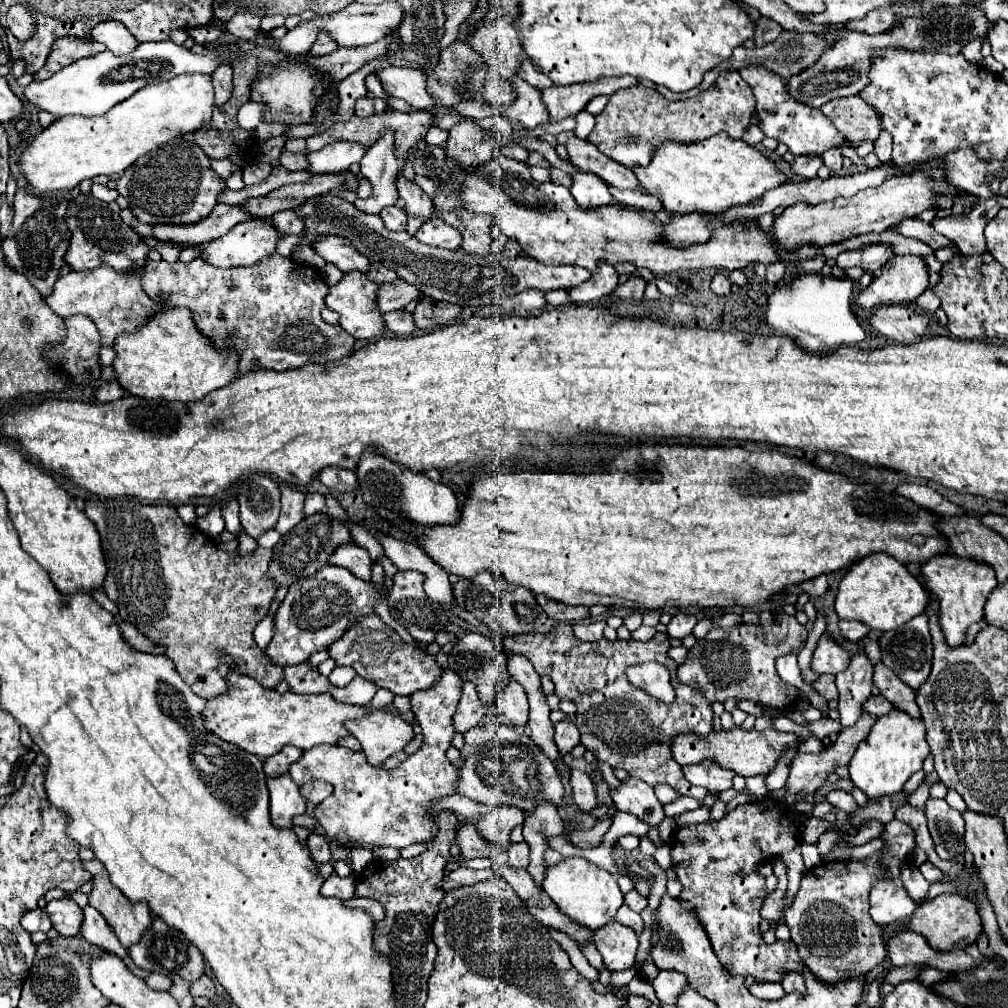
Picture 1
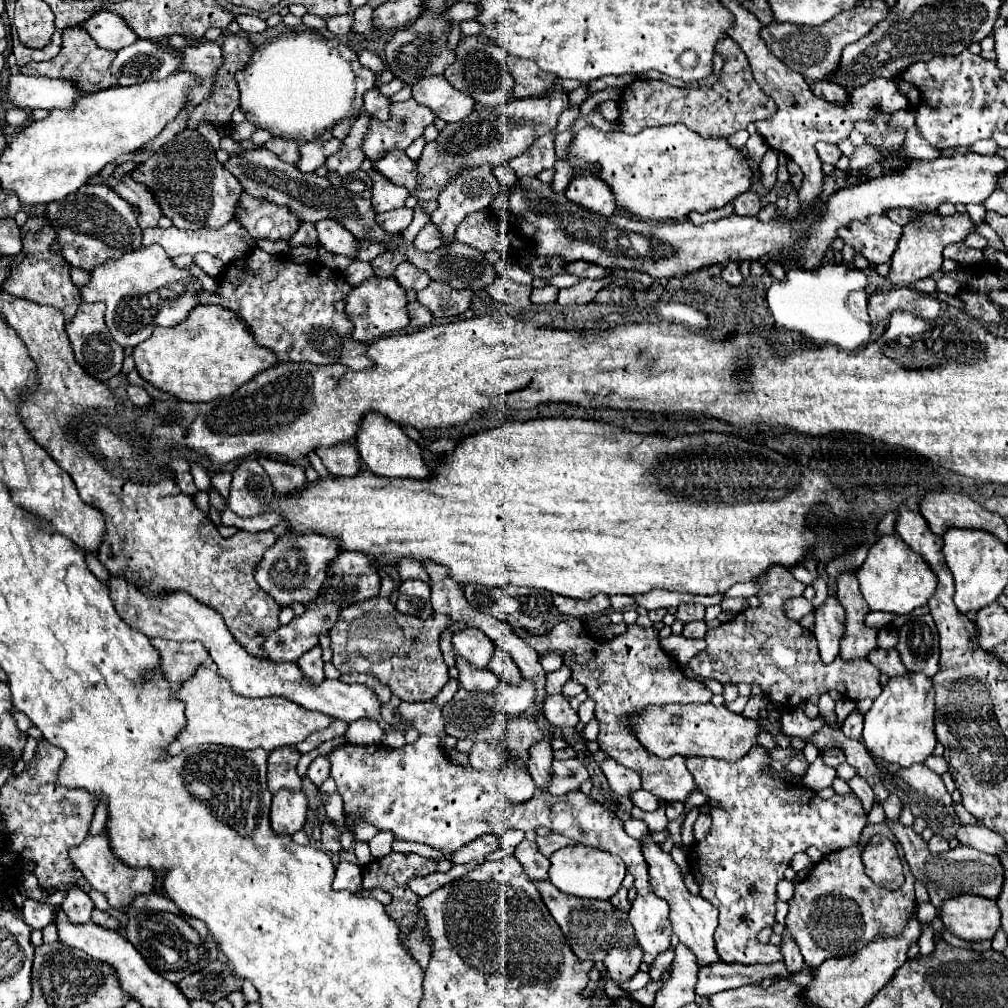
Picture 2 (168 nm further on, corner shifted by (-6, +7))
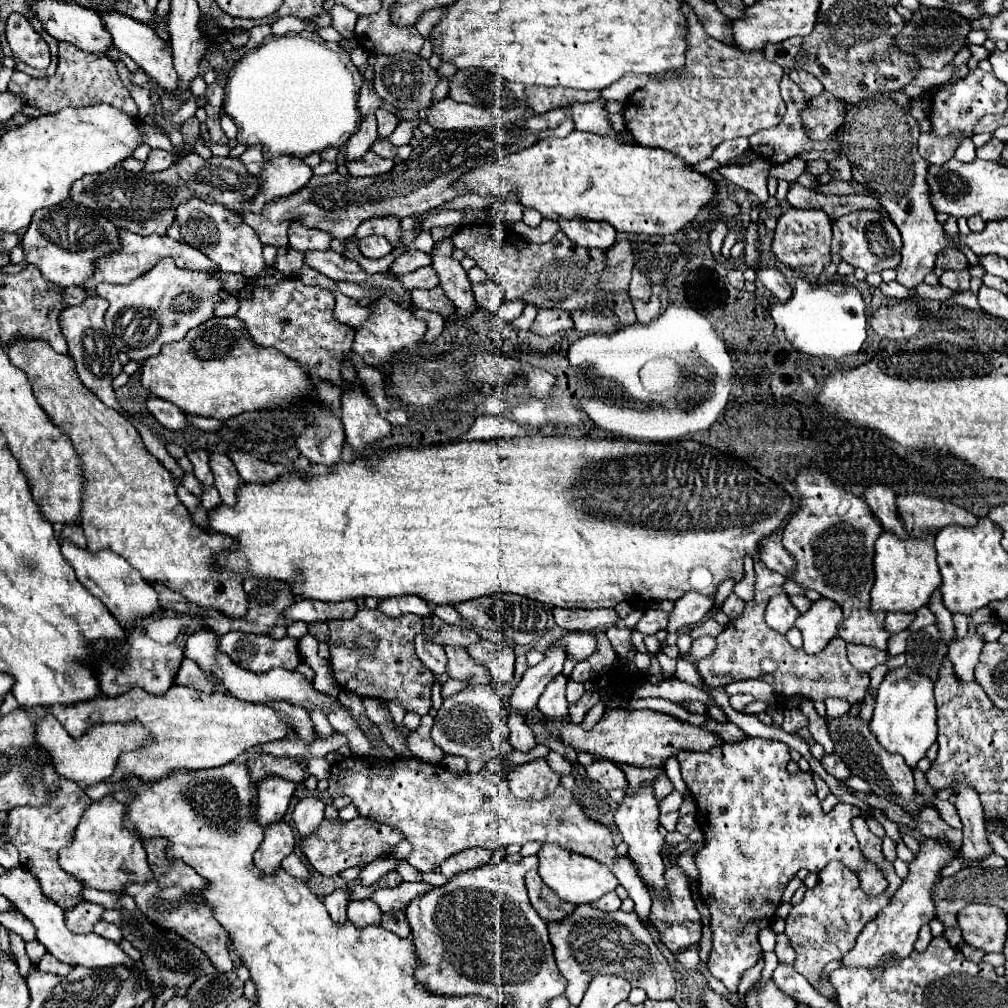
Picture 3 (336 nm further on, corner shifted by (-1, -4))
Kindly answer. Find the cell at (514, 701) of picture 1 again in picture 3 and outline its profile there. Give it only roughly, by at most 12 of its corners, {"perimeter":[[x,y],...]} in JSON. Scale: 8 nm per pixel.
{"perimeter":[[480,640],[468,654],[496,684],[514,676],[514,650]]}

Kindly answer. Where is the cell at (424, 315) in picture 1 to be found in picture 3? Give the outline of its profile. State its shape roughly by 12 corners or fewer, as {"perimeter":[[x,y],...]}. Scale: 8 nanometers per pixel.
{"perimeter":[[440,286],[412,290],[414,308],[454,316],[454,304]]}

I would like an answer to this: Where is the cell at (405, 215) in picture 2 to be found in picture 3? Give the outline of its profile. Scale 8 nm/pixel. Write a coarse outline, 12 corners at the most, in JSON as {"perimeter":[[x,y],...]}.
{"perimeter":[[384,236],[362,238],[362,256],[382,258],[392,252]]}

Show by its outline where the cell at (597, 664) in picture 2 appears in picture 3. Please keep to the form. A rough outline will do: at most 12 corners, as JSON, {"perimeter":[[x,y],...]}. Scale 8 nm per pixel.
{"perimeter":[[620,766],[628,778],[628,792],[642,782],[654,782],[658,768]]}

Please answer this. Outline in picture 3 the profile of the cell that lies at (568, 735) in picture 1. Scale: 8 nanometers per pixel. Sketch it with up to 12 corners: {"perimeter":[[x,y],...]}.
{"perimeter":[[564,674],[550,680],[538,710],[554,720],[568,718]]}

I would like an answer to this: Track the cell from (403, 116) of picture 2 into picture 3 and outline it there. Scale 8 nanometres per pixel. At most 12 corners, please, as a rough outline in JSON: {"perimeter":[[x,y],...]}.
{"perimeter":[[376,140],[372,152],[382,158],[394,158],[396,146],[388,140]]}

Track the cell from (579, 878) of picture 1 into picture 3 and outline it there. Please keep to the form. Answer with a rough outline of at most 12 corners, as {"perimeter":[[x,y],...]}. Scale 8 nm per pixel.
{"perimeter":[[542,844],[538,872],[566,902],[588,904],[618,886],[608,866]]}

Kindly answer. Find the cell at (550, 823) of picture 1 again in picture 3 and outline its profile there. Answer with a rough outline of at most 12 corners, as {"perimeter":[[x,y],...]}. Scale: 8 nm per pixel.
{"perimeter":[[508,712],[510,744],[528,752],[536,746],[522,712]]}

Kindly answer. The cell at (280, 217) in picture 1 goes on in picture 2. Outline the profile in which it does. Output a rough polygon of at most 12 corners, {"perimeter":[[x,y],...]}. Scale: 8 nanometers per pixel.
{"perimeter":[[301,223],[289,245],[319,245],[315,225]]}

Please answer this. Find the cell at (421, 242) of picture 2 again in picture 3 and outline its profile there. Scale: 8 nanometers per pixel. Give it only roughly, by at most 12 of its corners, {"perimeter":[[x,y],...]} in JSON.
{"perimeter":[[408,250],[394,258],[390,270],[404,276],[432,258],[420,250]]}

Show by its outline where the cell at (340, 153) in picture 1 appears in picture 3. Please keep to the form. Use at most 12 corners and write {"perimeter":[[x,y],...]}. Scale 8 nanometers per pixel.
{"perimeter":[[300,158],[268,160],[262,190],[236,210],[262,212],[264,204],[300,190],[312,168]]}

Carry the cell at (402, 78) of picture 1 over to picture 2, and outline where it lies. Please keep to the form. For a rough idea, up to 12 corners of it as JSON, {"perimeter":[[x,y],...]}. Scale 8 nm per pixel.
{"perimeter":[[445,77],[409,85],[413,99],[443,121],[461,121],[475,101]]}

